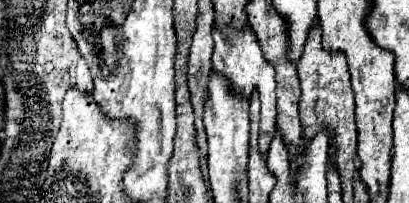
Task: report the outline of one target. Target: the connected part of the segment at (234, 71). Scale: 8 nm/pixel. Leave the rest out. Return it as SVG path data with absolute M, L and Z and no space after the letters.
M228 28L224 40L224 34L214 30L214 54L212 64L214 72L220 72L224 80L228 82L228 88L246 100L250 100L252 92L258 90L260 102L262 102L262 114L260 114L260 152L264 156L268 154L268 144L272 142L272 136L276 134L276 82L274 82L274 68L264 60L262 50L258 46L258 40L250 28L246 30L232 30Z

